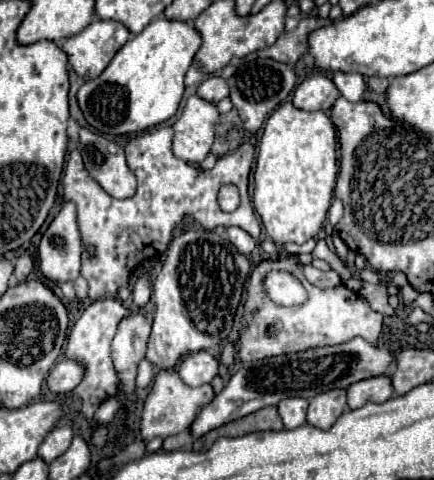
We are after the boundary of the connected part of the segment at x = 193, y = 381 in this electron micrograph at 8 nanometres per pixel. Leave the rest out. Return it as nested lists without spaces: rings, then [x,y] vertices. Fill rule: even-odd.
[[[197,351],[197,353],[189,353],[187,357],[183,357],[183,361],[179,361],[175,369],[187,385],[199,387],[199,385],[209,383],[217,375],[219,363],[211,353]]]

